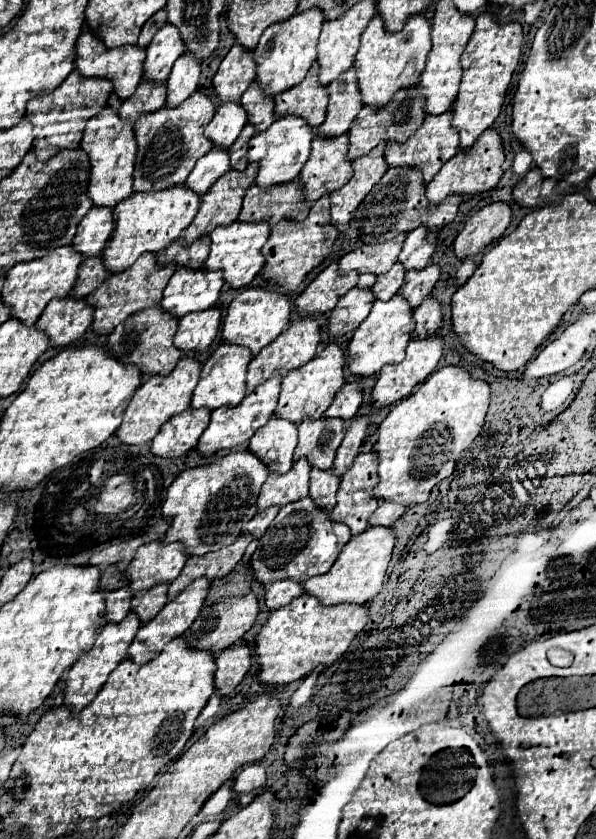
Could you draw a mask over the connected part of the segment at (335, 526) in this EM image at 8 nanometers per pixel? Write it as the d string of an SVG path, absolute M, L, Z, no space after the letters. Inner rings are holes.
M306 496L280 508L278 516L260 538L260 544L252 556L252 570L262 584L282 578L304 582L312 576L328 572L350 536L350 528L344 522L334 522L328 512L318 508L314 500Z

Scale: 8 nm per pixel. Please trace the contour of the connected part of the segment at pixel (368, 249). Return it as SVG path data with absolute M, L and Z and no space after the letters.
M398 234L390 242L360 246L360 248L348 252L346 256L340 258L340 274L348 274L350 270L374 272L374 274L388 272L392 268L392 264L398 260L404 238L406 238L406 234Z

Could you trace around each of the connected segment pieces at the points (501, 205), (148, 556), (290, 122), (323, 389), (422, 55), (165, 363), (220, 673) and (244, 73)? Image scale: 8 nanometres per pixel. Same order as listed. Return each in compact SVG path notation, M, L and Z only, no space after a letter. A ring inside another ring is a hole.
M496 200L480 208L464 222L460 234L456 236L454 254L458 258L478 254L482 248L486 248L490 242L494 242L504 234L504 230L510 224L510 218L512 218L512 210L502 200Z
M158 540L158 542L148 542L148 544L140 546L136 550L134 560L128 566L128 580L130 580L132 592L136 594L136 592L152 588L156 584L172 582L182 572L186 560L188 560L188 554L186 554L186 550L182 550L182 542L170 542L170 544L166 544L164 540Z
M282 116L268 130L254 134L254 138L250 138L248 162L260 164L256 184L266 188L272 184L282 184L282 182L294 180L300 174L304 162L308 160L312 136L314 136L312 126L306 124L306 120L302 120L298 116Z
M330 342L308 364L300 366L298 370L286 372L282 380L278 408L274 414L282 414L282 418L288 418L298 424L302 422L304 416L320 418L326 412L326 408L332 404L334 394L344 386L344 382L346 382L344 380L344 352L336 342Z
M376 14L362 34L360 50L354 66L358 70L358 82L362 102L370 106L382 106L392 100L392 94L400 88L410 88L420 80L420 74L430 52L430 22L424 14L412 14L400 32L386 32L382 16Z
M158 304L146 310L140 310L126 318L114 332L108 336L110 352L124 364L138 364L146 374L168 374L174 370L182 352L174 346L178 318L170 318L170 314L162 314Z
M238 644L222 650L222 654L216 656L216 674L214 682L222 696L228 696L234 692L234 688L242 682L246 672L252 666L252 648L248 644Z
M234 44L222 60L212 84L222 102L238 100L254 80L254 54L240 44Z

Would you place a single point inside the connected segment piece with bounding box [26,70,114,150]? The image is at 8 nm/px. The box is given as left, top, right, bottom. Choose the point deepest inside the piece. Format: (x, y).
(59, 118)

